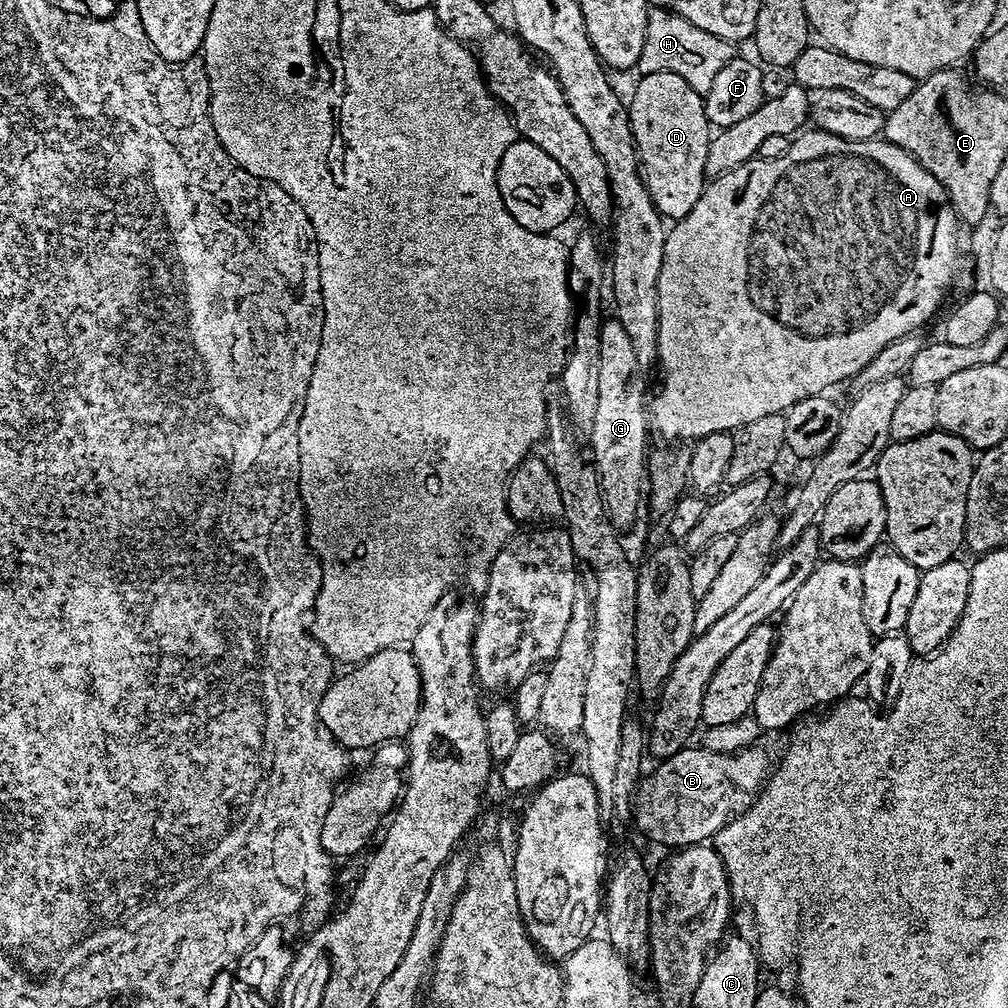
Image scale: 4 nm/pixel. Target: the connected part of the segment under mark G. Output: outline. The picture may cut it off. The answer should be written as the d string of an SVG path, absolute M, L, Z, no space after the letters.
M619 318L605 319L600 325L600 349L602 358L598 358L598 410L594 410L594 422L590 429L592 444L596 447L594 463L600 475L601 492L604 504L608 507L608 519L617 530L628 530L638 519L636 511L640 508L640 495L646 492L646 469L650 464L648 448L648 424L650 428L650 408L644 404L645 365L638 362L638 350L626 332L626 326Z

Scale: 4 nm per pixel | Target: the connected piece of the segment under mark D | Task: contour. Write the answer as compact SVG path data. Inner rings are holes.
M673 71L642 74L639 79L628 105L645 184L662 216L683 219L697 205L706 187L704 170L712 124L705 113L703 95Z

